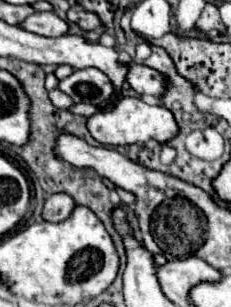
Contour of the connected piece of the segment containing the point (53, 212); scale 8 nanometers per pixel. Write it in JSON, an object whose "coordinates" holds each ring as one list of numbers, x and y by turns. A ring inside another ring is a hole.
{"coordinates":[[65,192,51,194,43,206,43,218,47,222,61,222,61,220,69,218,73,208,75,208,75,202,69,194,65,194]]}

